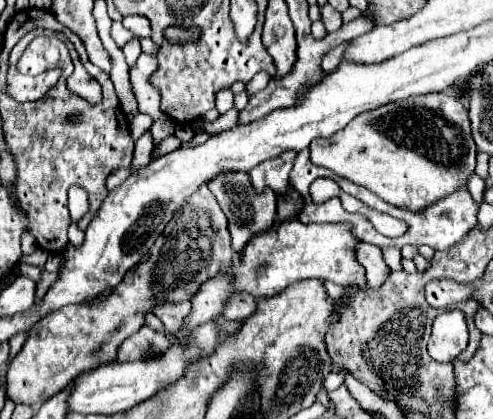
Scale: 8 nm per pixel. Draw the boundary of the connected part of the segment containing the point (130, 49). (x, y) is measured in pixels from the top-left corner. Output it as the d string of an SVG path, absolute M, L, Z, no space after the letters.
M132 39L130 43L126 43L126 45L122 47L122 51L124 51L124 55L126 55L126 63L128 63L130 67L134 67L138 55L142 53L142 49L140 49L140 41L138 41L138 39Z

